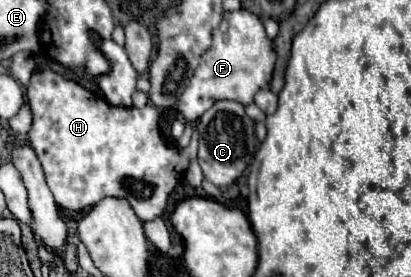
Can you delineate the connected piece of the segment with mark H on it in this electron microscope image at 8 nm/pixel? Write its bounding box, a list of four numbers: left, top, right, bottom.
[26,69,199,221]

